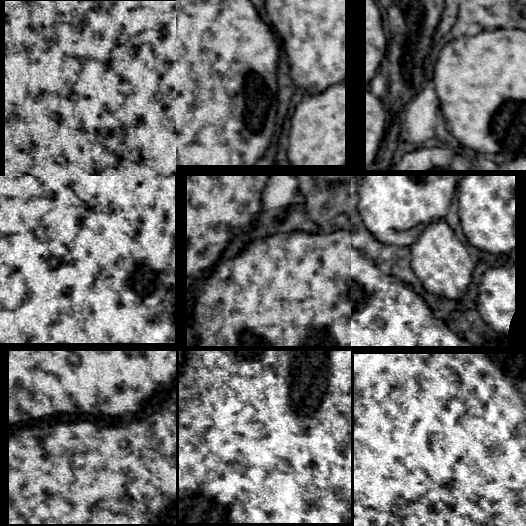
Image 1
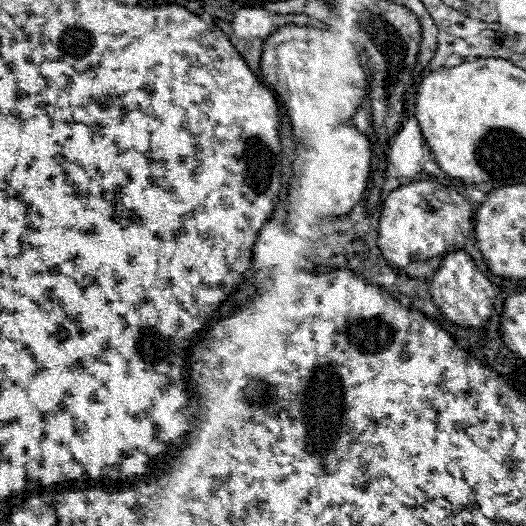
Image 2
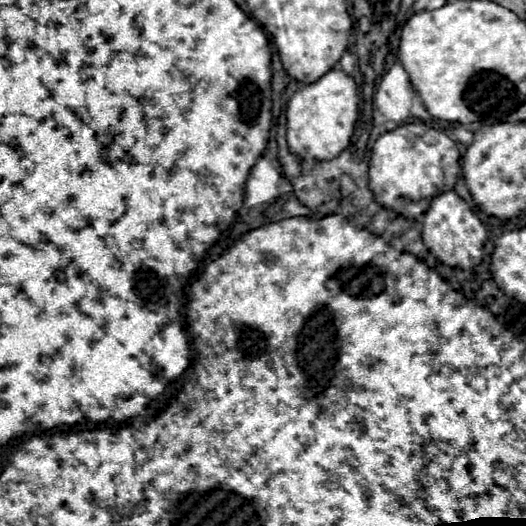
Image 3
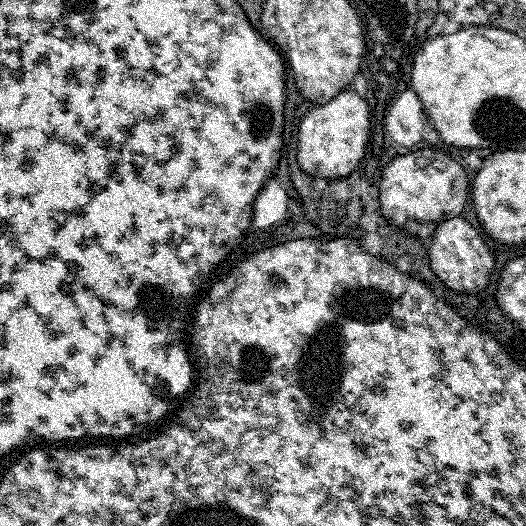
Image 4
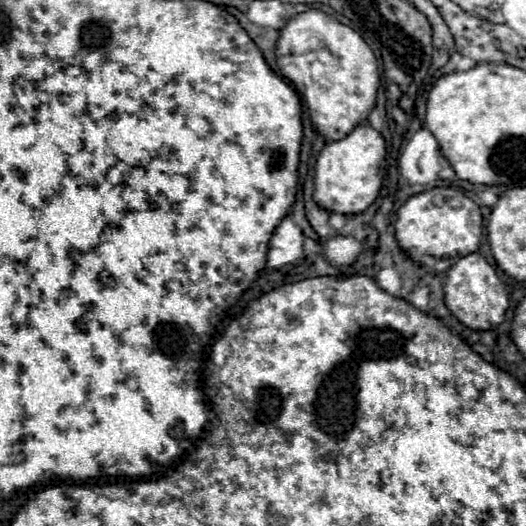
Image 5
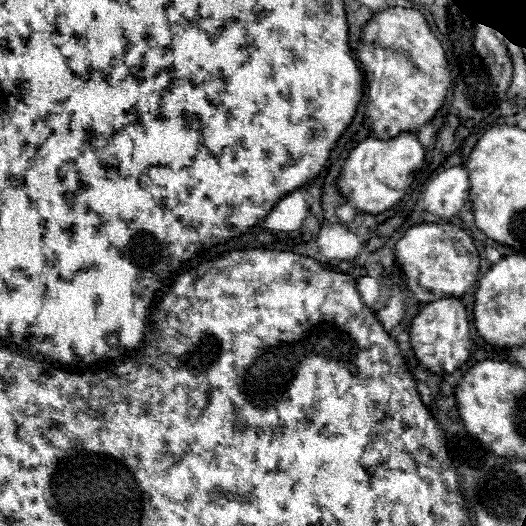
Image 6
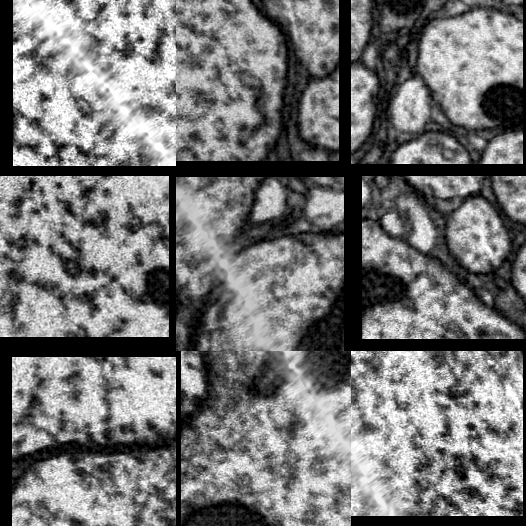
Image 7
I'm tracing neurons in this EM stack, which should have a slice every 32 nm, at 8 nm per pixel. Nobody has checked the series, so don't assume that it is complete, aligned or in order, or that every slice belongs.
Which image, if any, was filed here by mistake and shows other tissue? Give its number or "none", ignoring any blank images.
none

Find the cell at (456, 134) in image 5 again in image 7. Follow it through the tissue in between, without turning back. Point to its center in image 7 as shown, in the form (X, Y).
(488, 70)

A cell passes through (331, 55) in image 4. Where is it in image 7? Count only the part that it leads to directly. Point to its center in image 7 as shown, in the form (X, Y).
(323, 11)

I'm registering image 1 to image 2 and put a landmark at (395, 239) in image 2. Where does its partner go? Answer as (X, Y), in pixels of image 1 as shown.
(378, 202)

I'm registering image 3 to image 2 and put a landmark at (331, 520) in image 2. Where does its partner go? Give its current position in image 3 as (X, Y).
(329, 467)

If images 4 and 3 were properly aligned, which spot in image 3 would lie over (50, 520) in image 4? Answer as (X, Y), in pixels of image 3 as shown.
(51, 505)

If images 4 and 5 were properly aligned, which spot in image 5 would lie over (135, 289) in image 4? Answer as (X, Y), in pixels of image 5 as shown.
(151, 329)

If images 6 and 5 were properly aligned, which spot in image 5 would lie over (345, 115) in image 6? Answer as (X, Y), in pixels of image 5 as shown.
(296, 132)

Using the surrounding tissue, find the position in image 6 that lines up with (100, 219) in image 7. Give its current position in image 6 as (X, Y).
(114, 162)

